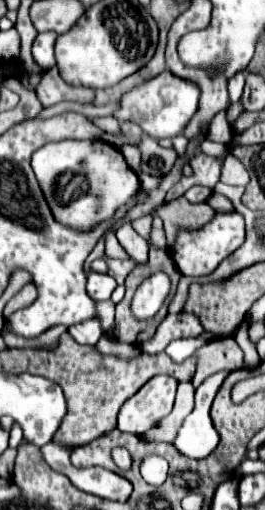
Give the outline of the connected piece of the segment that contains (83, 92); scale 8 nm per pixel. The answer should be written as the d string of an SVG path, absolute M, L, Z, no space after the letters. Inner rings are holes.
M57 67L53 69L47 69L39 87L37 87L37 99L41 101L43 107L51 107L55 103L61 103L61 101L79 101L79 103L93 103L95 99L95 91L93 89L87 89L87 87L71 87L67 85Z

